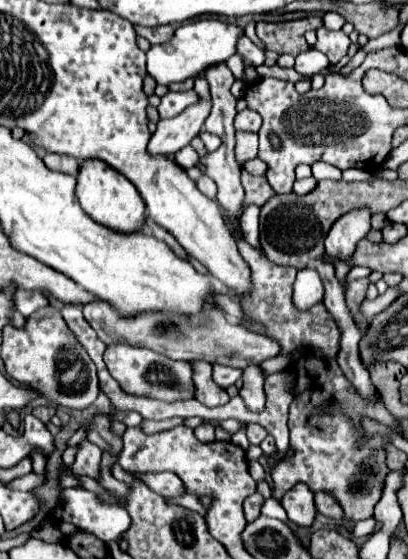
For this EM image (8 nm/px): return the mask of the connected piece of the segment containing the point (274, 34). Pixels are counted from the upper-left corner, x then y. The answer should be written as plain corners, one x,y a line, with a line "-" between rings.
309,16
277,24
257,22
257,36
263,40
267,50
275,50
277,54
299,56
301,52
309,50
309,44
305,42
305,32
317,30
321,24
323,24
321,16

